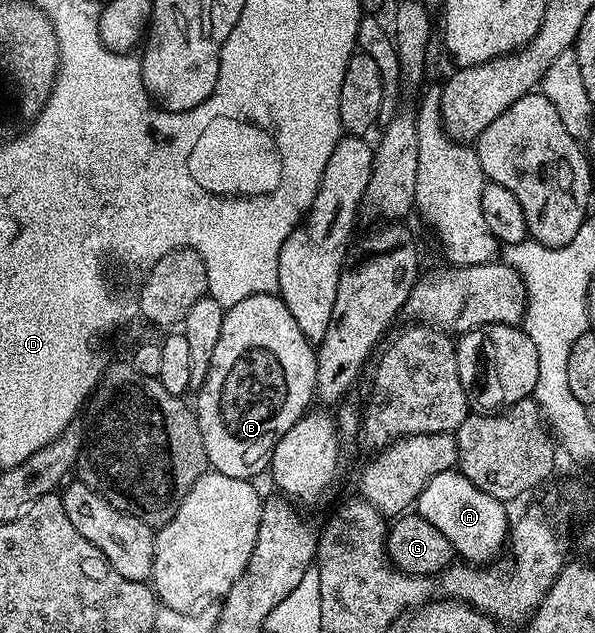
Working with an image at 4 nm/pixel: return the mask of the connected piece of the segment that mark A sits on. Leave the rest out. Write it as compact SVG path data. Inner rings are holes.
M456 469L439 472L439 476L425 485L417 498L415 510L423 520L435 524L435 528L439 528L447 540L451 540L454 551L460 557L462 554L466 563L492 563L495 556L506 549L507 535L511 529L510 519L505 519L506 503L475 488L475 484L471 484L471 480Z

